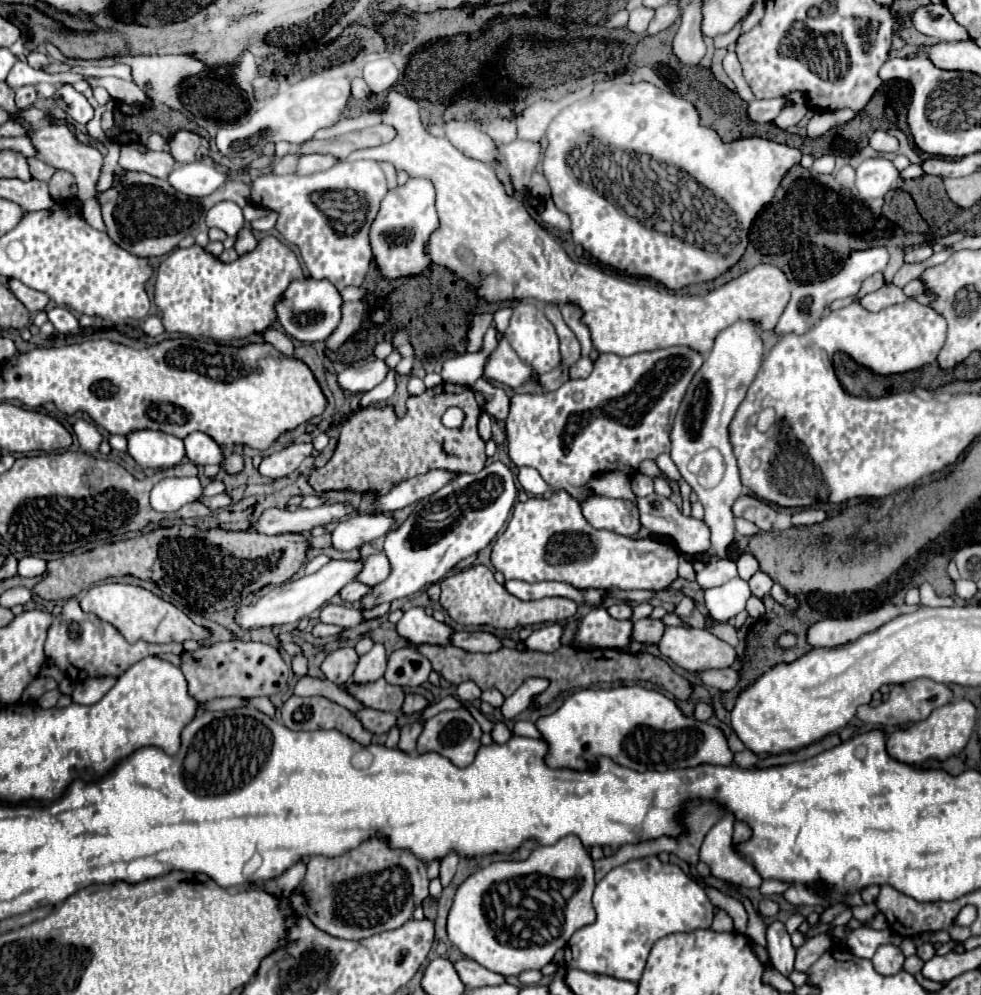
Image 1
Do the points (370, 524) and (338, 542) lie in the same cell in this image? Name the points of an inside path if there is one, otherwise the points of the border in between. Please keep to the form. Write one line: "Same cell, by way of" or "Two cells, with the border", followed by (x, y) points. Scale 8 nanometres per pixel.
Same cell, by way of (354, 530)

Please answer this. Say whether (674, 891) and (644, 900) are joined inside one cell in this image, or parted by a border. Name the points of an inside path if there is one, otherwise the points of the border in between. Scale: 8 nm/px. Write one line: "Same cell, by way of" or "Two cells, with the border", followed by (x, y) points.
Same cell, by way of (659, 893)

